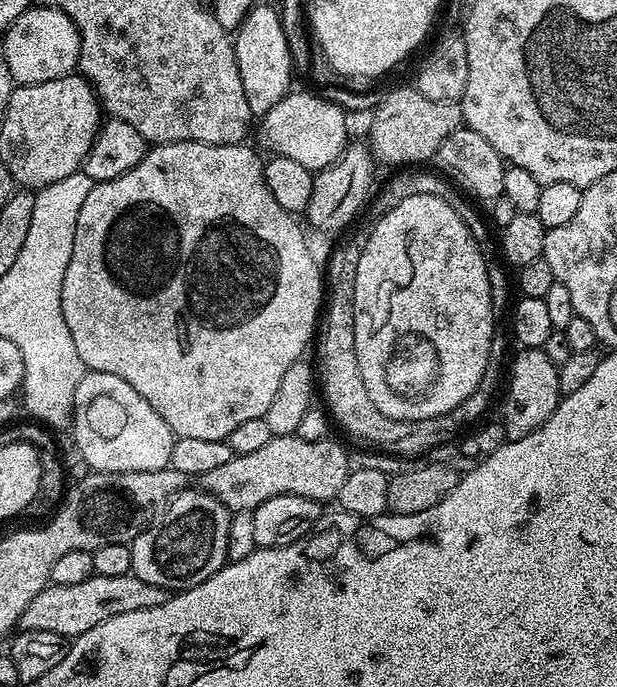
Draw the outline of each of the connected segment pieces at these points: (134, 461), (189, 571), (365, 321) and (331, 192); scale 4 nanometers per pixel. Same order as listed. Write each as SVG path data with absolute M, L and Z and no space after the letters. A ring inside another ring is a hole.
M91 370L85 371L84 377L78 382L78 390L74 390L70 435L82 458L88 463L89 469L121 474L158 472L161 468L168 467L174 439L174 433L170 430L170 426L166 426L158 410L154 410L154 406L150 406L150 402L146 402L146 398L142 398L142 394L138 394L138 390L130 386L130 382L122 382L122 378L117 378L114 374Z
M185 490L172 499L142 534L132 539L132 572L142 582L169 590L193 588L223 568L228 555L228 531L232 516L228 507L203 490Z
M414 194L410 198L402 198L398 206L389 208L379 219L364 248L362 244L359 249L358 270L354 278L354 350L358 354L358 370L362 370L362 382L366 386L366 394L370 394L370 402L374 402L374 406L382 410L386 418L429 420L466 402L466 398L478 390L490 366L491 360L488 359L492 356L492 335L496 332L496 316L492 313L494 293L488 277L490 261L484 257L484 252L480 249L483 248L481 241L474 238L466 222L462 222L460 215L445 200L434 194Z
M349 143L333 164L321 168L314 175L314 194L310 194L310 206L306 219L320 232L336 232L339 228L346 227L359 214L360 207L367 200L369 203L373 195L372 164L374 165L374 157L363 143L360 144Z

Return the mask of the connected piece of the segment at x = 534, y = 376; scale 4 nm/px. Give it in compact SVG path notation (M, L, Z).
M520 348L517 353L517 356L512 360L512 369L506 372L508 393L504 396L504 409L498 416L499 423L504 425L504 434L508 440L521 440L526 438L526 434L534 434L534 430L538 430L538 426L542 426L542 422L546 422L546 418L550 418L550 414L554 414L554 410L562 399L560 383L558 382L560 369L554 362L550 362L550 358L546 355L544 349Z

